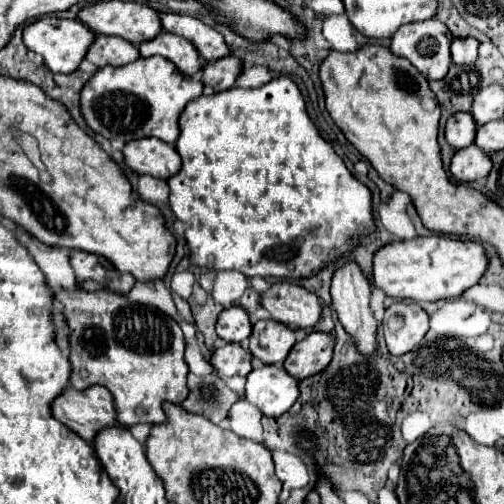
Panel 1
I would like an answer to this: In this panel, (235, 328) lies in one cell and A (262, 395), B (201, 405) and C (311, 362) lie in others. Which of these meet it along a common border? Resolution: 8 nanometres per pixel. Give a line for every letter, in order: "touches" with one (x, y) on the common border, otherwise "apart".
A: apart
B: apart
C: apart

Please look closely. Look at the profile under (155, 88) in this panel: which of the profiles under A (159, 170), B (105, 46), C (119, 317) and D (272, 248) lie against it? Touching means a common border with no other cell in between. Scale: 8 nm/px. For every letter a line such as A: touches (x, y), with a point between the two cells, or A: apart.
A: touches (151, 137)
B: touches (118, 66)
C: apart
D: touches (181, 115)

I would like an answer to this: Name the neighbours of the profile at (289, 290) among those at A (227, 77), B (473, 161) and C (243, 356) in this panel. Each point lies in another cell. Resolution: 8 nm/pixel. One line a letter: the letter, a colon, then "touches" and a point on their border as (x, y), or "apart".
A: apart
B: apart
C: apart

